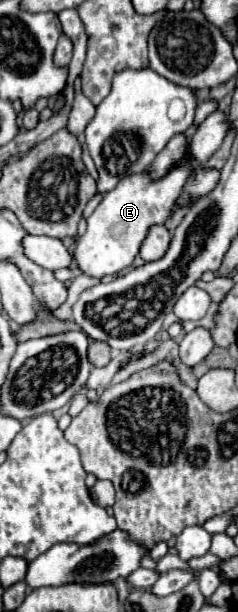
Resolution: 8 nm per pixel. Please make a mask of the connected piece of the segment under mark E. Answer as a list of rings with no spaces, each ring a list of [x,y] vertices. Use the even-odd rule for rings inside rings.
[[[183,157],[183,161],[179,161],[167,177],[159,177],[159,181],[151,181],[151,177],[147,177],[147,169],[143,173],[123,177],[113,191],[105,193],[93,215],[87,219],[85,235],[77,239],[73,257],[79,269],[89,277],[101,279],[131,267],[133,259],[139,255],[141,243],[147,237],[147,229],[151,229],[151,225],[165,225],[183,195],[187,179],[193,177],[197,169],[199,163],[193,157]]]

